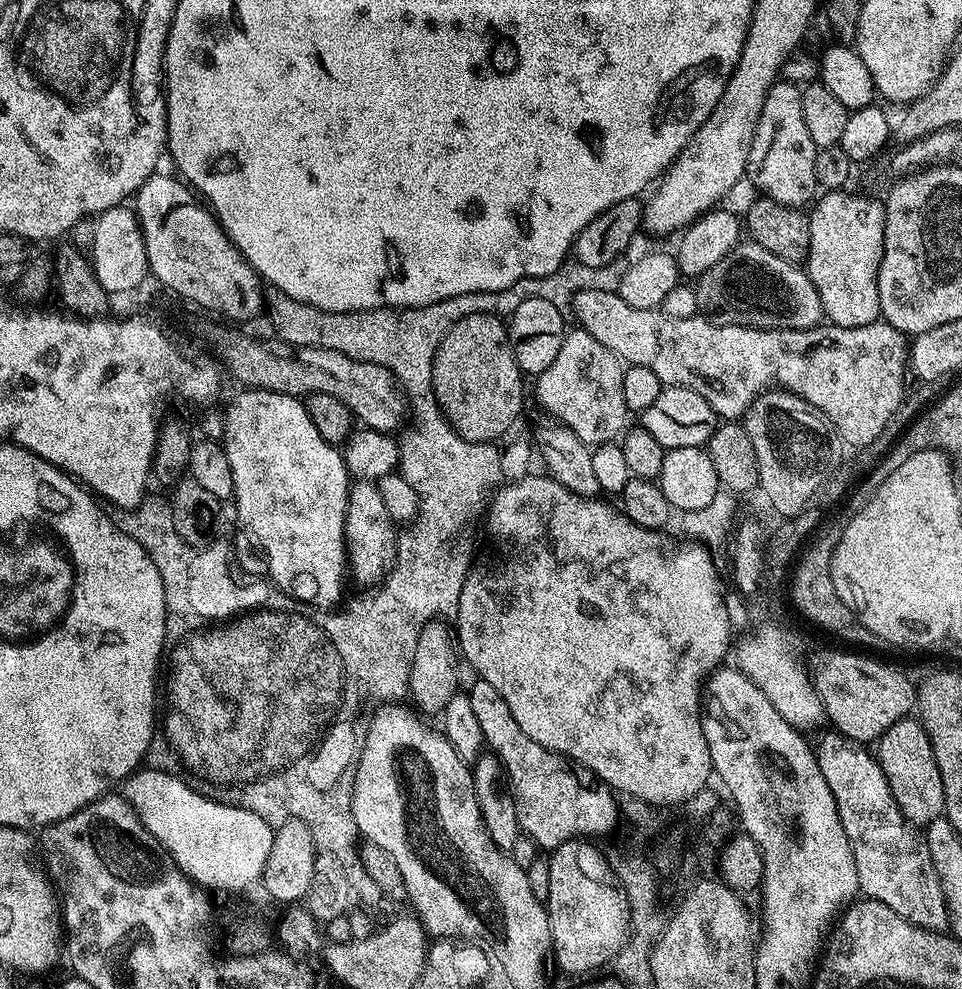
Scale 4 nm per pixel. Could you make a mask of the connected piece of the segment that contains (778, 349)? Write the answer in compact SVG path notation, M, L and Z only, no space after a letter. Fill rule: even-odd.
M607 287L583 288L581 292L573 296L570 312L576 315L576 320L580 323L577 325L583 331L590 333L594 338L598 338L598 342L602 342L602 346L606 346L606 350L613 352L625 365L646 366L646 370L654 370L654 374L658 374L661 385L674 388L689 388L690 390L694 390L694 394L702 394L702 398L706 398L706 402L716 411L717 417L723 418L728 422L743 417L750 405L764 391L780 389L786 392L793 392L798 398L810 402L810 406L814 406L817 412L821 412L824 415L824 419L835 428L836 435L840 437L841 441L847 447L849 444L849 449L857 450L870 445L870 442L874 441L874 438L877 438L878 434L882 433L882 430L885 429L886 422L889 421L890 414L893 414L894 410L897 409L898 405L906 397L906 391L904 391L904 372L906 376L906 363L908 361L910 344L906 339L905 333L898 331L895 326L885 322L883 319L876 320L870 326L854 326L853 328L843 328L831 322L824 322L815 328L807 328L806 330L747 328L746 326L734 326L733 324L717 324L716 321L707 319L700 314L691 316L690 318L670 318L666 313L655 308L651 308L650 310L634 310L628 303L622 302L619 291L609 290Z

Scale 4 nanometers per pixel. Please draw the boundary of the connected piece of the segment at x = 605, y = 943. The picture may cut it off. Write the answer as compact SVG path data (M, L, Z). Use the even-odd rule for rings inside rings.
M573 838L562 842L557 848L551 849L547 857L550 866L550 894L546 901L548 909L548 926L552 947L551 959L564 972L592 972L604 963L615 961L616 955L628 941L633 929L632 909L628 896L620 886L606 856L599 852L588 838Z

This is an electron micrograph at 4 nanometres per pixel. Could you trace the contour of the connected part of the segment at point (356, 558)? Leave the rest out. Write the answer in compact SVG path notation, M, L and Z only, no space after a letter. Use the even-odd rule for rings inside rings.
M352 480L348 486L344 546L348 553L350 576L360 584L379 585L397 561L398 526L390 518L386 502L382 502L380 485L374 480Z

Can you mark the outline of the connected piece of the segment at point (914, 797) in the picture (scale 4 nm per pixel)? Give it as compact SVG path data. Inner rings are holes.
M905 718L894 722L890 730L881 734L874 755L880 761L882 774L886 774L886 782L890 782L894 802L898 802L902 814L909 822L916 826L926 826L930 821L944 816L942 774L938 774L938 762L934 762L930 738L919 719Z

